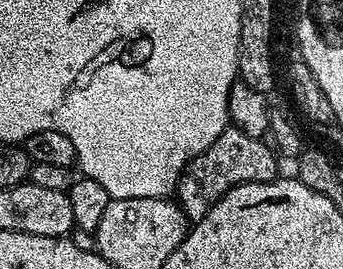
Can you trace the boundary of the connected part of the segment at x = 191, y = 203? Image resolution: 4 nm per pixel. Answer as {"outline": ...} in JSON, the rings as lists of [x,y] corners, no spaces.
{"outline":[[[227,126],[226,131],[182,171],[176,188],[176,202],[187,220],[203,219],[232,188],[245,183],[270,183],[279,178],[278,162],[280,159],[275,148],[265,138],[248,137],[248,133]]]}

